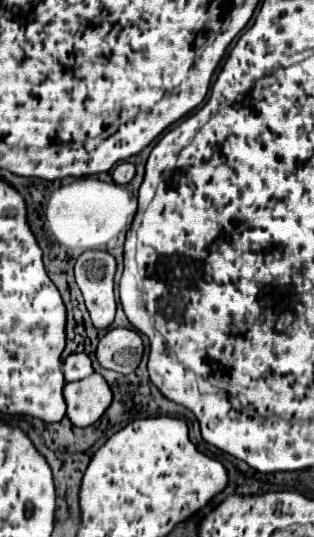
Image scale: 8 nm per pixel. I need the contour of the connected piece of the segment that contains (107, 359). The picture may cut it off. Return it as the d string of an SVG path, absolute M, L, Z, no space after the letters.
M126 327L110 329L100 339L96 349L98 363L122 375L130 375L136 371L142 353L144 353L144 345L140 335L134 329L126 329Z

